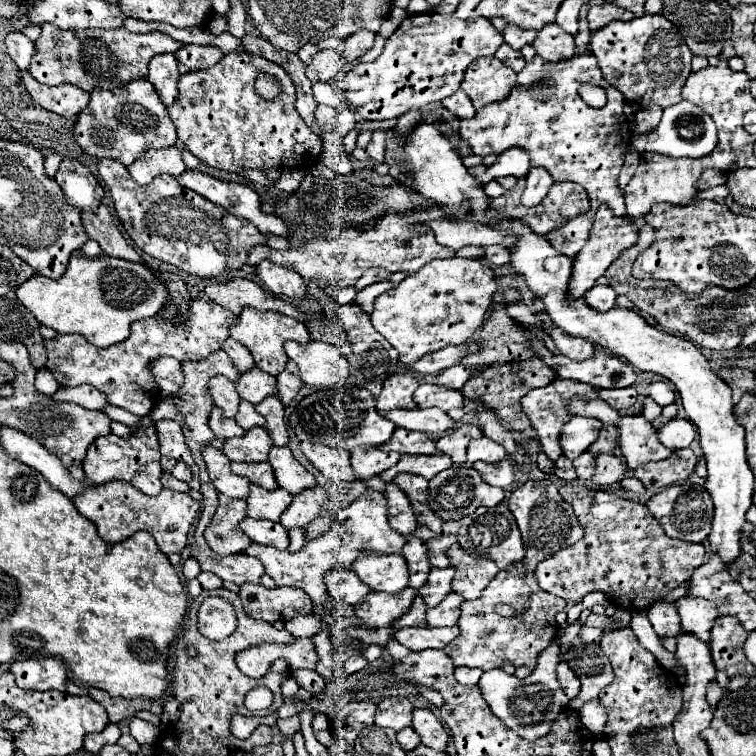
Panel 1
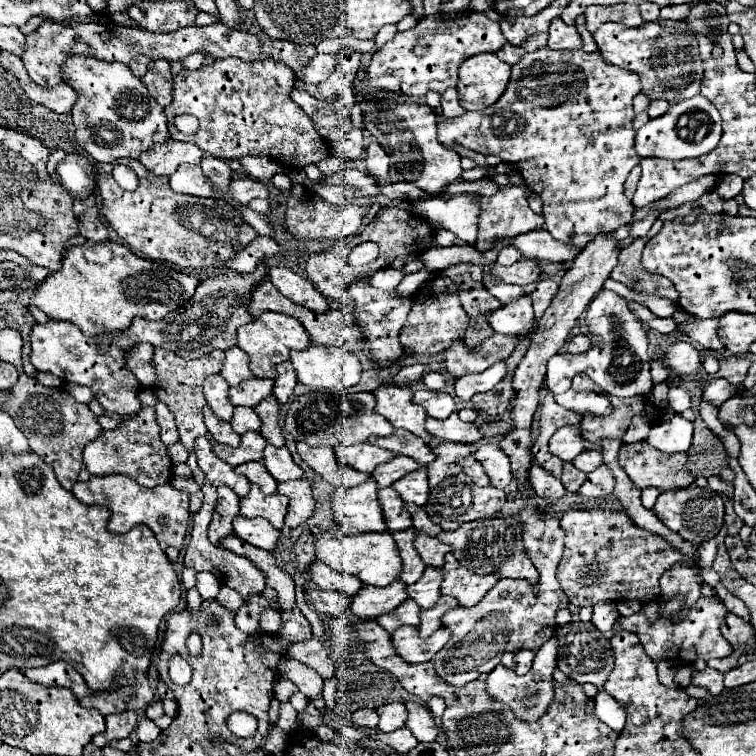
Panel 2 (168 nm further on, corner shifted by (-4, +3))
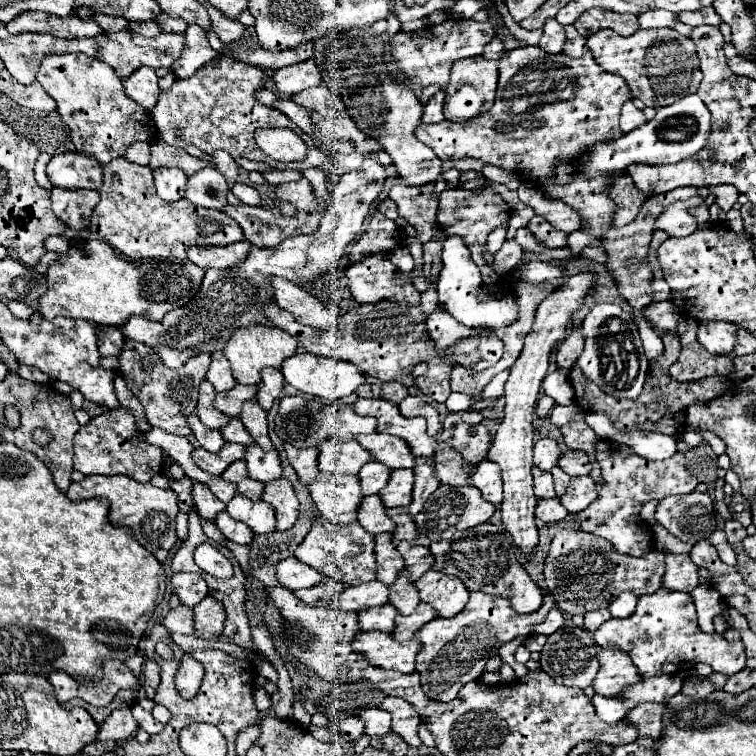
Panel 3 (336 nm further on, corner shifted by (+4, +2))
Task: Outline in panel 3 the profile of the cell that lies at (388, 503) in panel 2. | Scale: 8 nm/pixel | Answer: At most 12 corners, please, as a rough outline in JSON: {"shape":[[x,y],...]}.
{"shape":[[378,495],[358,507],[358,523],[370,535],[394,531]]}

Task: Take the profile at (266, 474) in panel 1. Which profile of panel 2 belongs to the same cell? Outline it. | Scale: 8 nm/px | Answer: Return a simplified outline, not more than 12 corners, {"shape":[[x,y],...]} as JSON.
{"shape":[[246,462],[234,468],[264,494],[274,494],[278,482],[264,462]]}

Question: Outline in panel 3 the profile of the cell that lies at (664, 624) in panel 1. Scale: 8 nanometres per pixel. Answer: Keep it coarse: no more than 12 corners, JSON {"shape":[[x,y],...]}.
{"shape":[[688,553],[666,555],[664,587],[692,593],[698,567]]}

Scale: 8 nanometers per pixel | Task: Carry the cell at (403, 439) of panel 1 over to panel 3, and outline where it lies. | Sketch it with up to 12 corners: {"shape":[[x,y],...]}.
{"shape":[[372,433],[356,441],[388,469],[414,467],[398,437]]}

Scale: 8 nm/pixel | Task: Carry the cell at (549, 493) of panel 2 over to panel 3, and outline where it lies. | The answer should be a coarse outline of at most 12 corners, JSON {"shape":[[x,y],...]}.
{"shape":[[538,501],[536,517],[542,523],[562,521],[568,511],[554,501]]}

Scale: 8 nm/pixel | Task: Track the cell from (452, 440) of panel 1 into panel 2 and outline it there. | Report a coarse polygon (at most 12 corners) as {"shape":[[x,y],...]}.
{"shape":[[440,442],[436,460],[426,466],[430,488],[462,470],[458,456],[474,454],[478,444]]}

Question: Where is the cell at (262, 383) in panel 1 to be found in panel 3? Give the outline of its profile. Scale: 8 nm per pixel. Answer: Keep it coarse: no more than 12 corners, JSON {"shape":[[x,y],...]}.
{"shape":[[236,385],[216,395],[214,407],[238,417],[242,403],[254,399],[258,387]]}

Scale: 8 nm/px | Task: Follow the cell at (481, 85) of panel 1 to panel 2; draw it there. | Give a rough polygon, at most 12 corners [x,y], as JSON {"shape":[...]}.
{"shape":[[496,54],[462,62],[456,88],[466,110],[504,94],[510,64]]}

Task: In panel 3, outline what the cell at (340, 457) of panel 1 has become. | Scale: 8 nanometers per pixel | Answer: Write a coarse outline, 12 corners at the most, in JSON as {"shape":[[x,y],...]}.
{"shape":[[284,445],[298,479],[306,485],[318,475],[318,449]]}

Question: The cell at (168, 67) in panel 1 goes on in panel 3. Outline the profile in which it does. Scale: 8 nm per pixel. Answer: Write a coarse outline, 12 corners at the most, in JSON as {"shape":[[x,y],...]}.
{"shape":[[152,69],[122,79],[124,93],[150,111],[160,95]]}

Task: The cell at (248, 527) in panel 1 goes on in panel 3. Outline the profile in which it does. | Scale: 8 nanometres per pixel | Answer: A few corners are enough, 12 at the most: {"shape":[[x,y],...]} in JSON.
{"shape":[[226,511],[214,523],[228,541],[248,545],[254,533]]}

